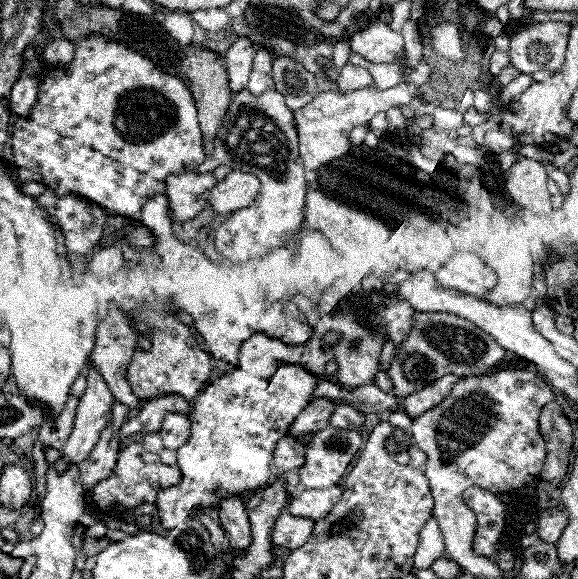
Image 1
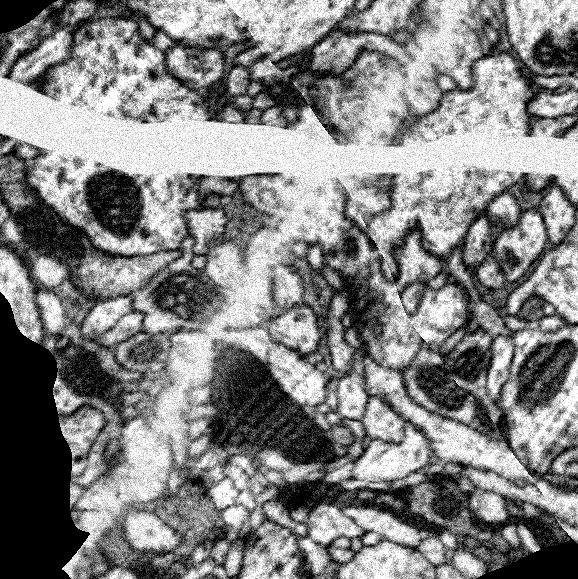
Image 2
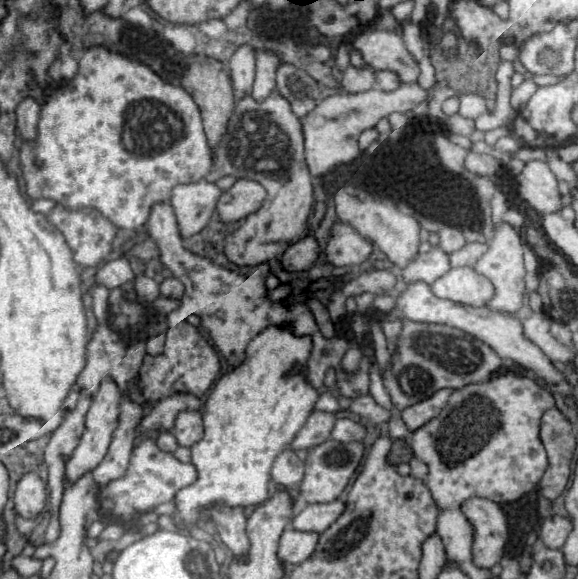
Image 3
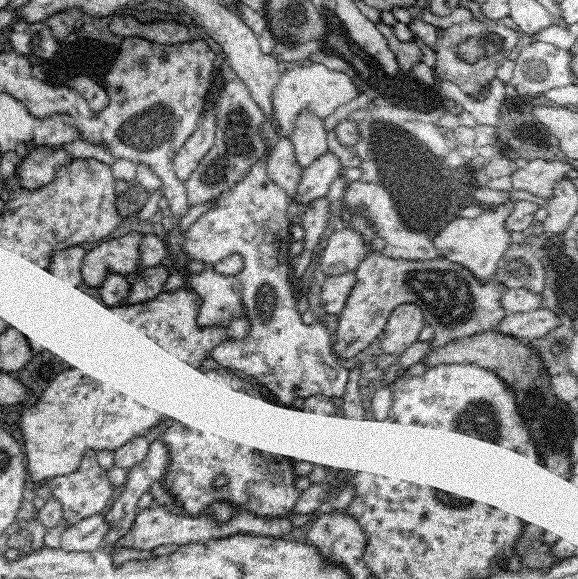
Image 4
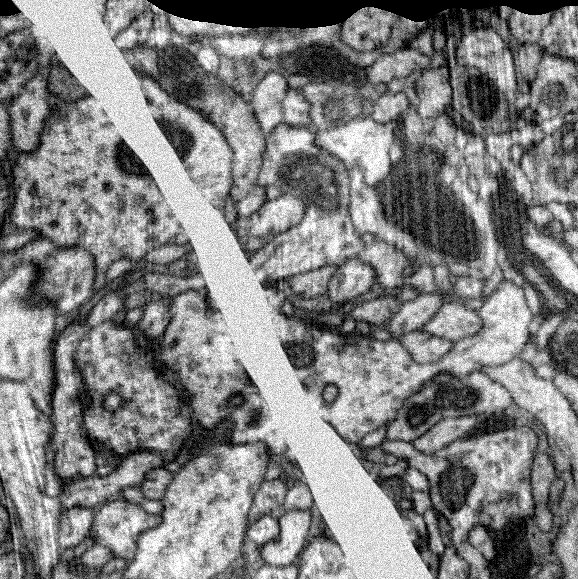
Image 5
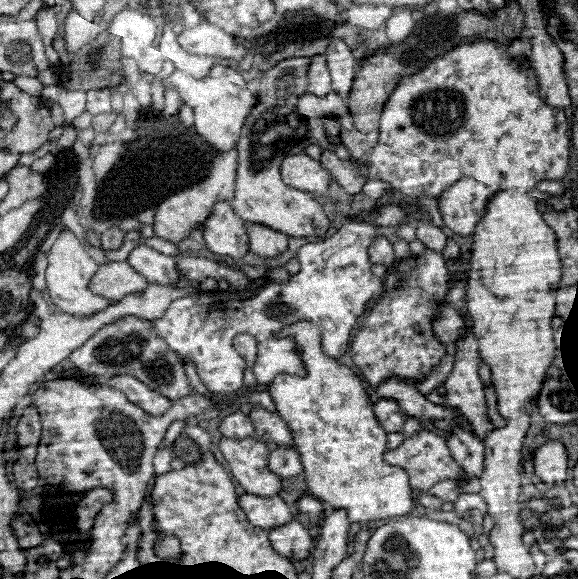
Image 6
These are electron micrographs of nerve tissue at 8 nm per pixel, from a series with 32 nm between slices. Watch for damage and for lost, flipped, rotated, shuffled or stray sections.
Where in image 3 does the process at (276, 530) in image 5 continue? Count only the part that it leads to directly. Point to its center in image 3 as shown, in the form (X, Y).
(288, 472)

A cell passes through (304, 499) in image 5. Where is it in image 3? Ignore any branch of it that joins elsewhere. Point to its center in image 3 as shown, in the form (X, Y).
(346, 431)

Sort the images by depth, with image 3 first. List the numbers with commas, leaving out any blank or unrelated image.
3, 1, 2, 6, 4, 5

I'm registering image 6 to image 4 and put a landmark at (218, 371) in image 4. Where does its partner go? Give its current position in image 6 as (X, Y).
(351, 352)

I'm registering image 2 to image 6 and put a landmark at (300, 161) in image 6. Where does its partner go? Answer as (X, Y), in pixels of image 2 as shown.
(215, 271)

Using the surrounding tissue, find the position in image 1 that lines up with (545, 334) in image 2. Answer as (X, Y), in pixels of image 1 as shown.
(424, 446)

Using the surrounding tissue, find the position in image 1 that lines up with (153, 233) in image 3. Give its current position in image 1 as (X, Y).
(145, 221)

